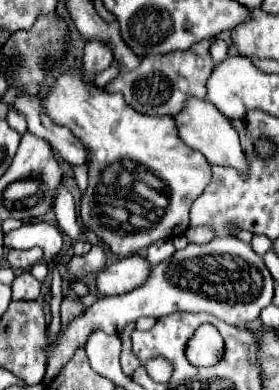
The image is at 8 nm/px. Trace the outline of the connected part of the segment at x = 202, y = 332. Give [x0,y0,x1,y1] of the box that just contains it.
[187,325,223,367]

